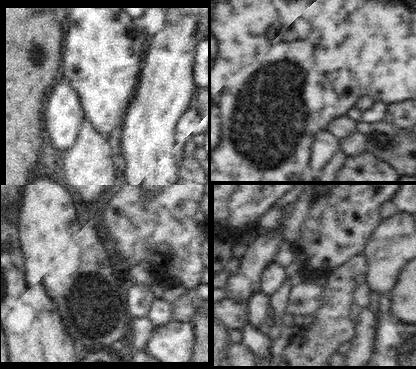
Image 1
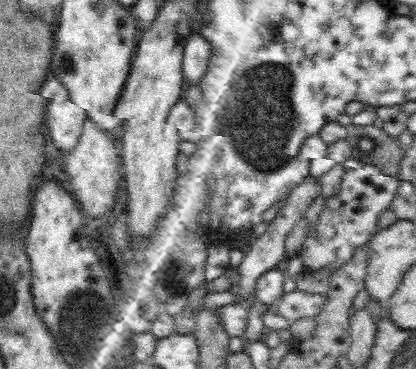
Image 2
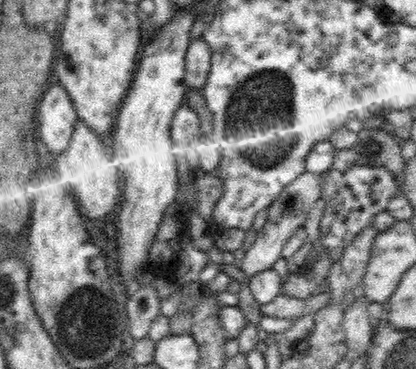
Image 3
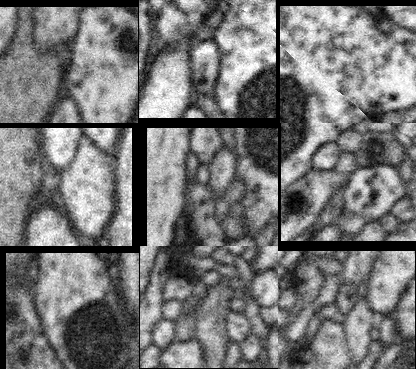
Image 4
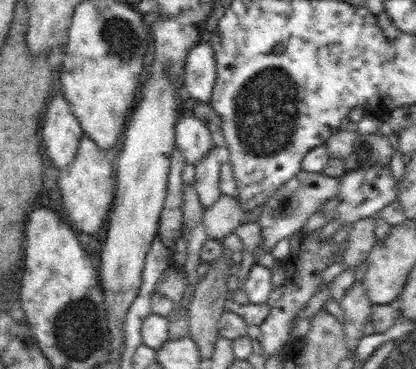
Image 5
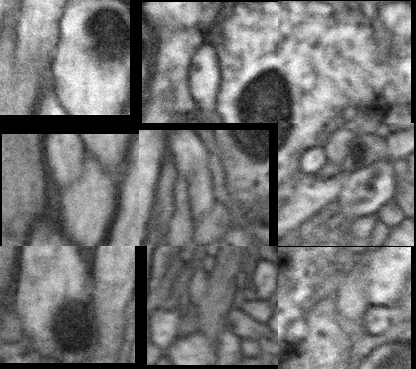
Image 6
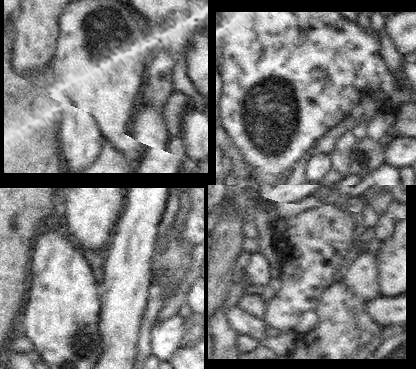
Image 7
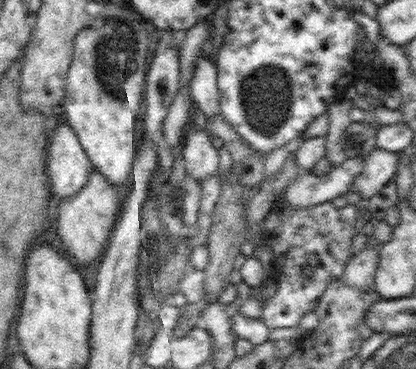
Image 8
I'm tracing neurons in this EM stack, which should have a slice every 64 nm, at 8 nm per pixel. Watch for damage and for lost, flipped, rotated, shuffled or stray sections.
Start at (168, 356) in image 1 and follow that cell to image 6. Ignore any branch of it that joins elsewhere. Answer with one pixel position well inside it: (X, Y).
(194, 354)

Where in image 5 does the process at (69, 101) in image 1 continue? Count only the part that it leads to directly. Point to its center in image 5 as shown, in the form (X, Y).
(61, 133)

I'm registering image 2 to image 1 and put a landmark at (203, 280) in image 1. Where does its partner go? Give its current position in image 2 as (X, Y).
(205, 291)

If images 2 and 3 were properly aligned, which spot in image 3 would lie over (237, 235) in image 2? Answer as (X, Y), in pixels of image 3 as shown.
(233, 236)

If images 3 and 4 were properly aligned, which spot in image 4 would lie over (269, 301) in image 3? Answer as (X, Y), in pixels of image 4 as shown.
(272, 304)

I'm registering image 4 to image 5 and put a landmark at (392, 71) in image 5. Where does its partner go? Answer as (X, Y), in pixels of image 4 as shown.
(387, 73)

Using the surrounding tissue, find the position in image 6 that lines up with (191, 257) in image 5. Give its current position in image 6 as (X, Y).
(199, 253)

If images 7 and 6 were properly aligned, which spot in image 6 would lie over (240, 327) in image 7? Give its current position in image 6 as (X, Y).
(246, 333)

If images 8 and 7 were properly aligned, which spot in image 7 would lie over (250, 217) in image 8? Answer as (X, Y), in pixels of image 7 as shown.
(254, 216)

